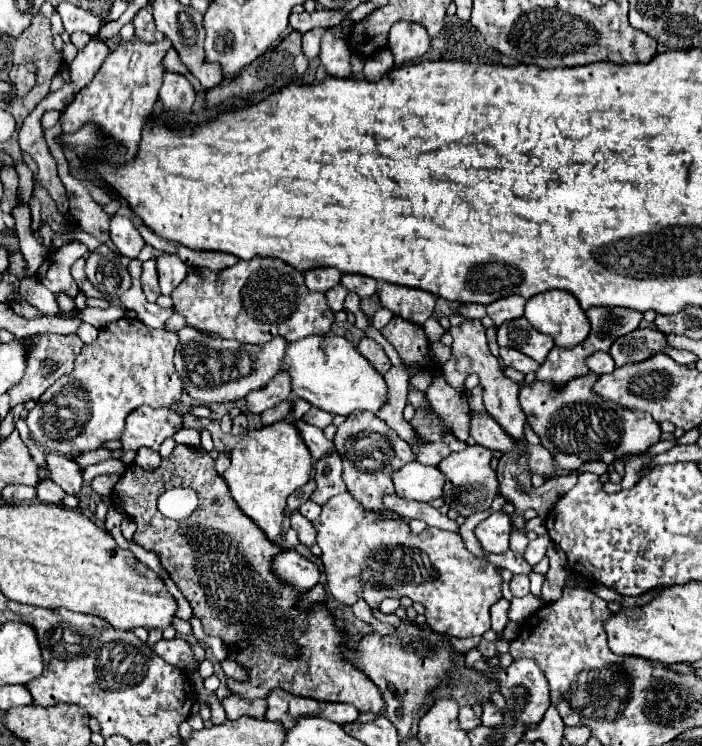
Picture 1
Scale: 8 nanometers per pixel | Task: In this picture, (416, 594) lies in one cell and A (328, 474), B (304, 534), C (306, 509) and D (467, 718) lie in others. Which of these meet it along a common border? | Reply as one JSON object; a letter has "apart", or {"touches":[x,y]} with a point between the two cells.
{"A":{"touches":[333,496]},"B":{"touches":[315,531]},"C":{"touches":[319,514]},"D":"apart"}

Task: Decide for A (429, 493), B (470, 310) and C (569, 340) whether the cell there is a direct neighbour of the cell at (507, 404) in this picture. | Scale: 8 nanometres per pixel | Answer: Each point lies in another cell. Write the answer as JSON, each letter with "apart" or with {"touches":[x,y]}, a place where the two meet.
{"A":"apart","B":{"touches":[472,318]},"C":"apart"}

